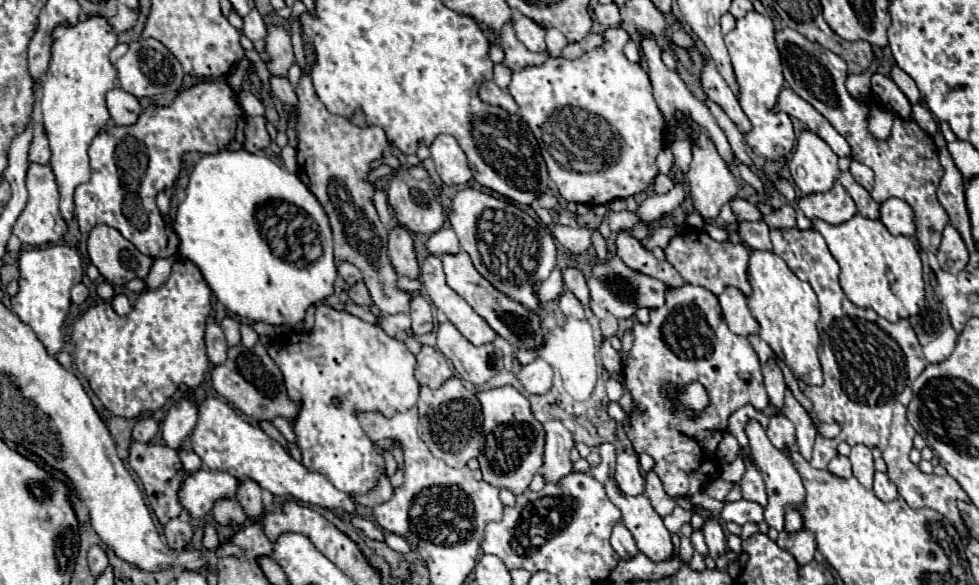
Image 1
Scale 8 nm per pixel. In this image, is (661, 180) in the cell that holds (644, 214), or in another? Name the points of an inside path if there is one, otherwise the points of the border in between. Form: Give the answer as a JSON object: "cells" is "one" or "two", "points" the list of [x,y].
{"cells":"two","points":[[651,193],[656,195],[665,195],[666,193],[669,193],[674,188],[676,180]]}

